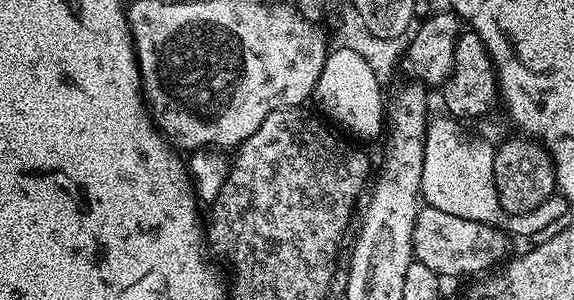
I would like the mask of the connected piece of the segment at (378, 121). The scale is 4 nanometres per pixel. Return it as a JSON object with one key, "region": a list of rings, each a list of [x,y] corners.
{"region":[[[341,45],[335,47],[335,51],[333,48],[327,54],[313,94],[313,98],[318,99],[319,109],[323,111],[321,114],[327,120],[335,119],[340,126],[347,127],[358,139],[374,139],[378,134],[381,136],[384,131],[384,99],[382,103],[382,87],[374,72],[375,64],[352,49]]]}

